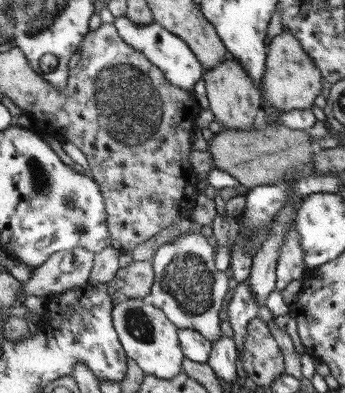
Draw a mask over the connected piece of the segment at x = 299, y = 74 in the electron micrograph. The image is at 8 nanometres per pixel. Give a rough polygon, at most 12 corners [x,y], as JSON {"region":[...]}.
{"region":[[289,30],[269,40],[260,96],[312,108],[322,76]]}

